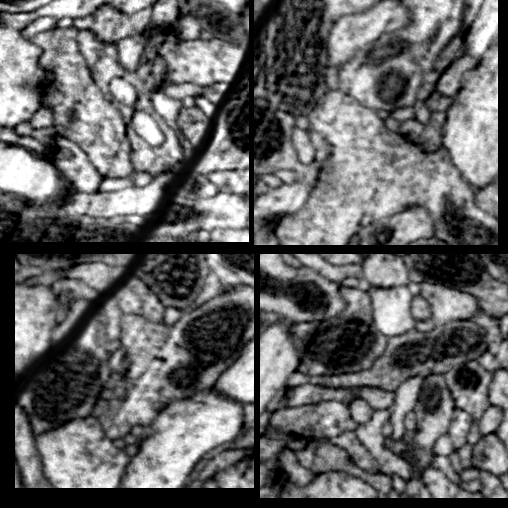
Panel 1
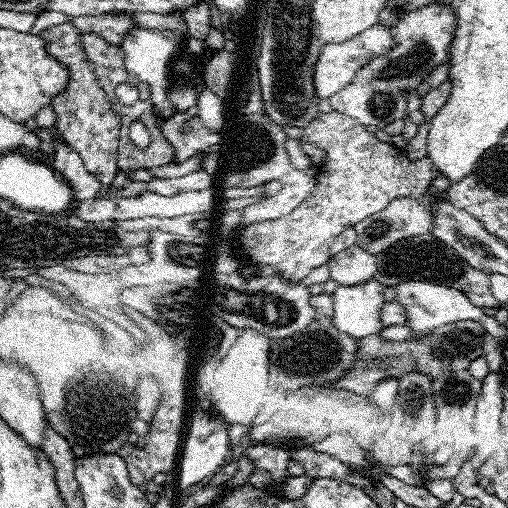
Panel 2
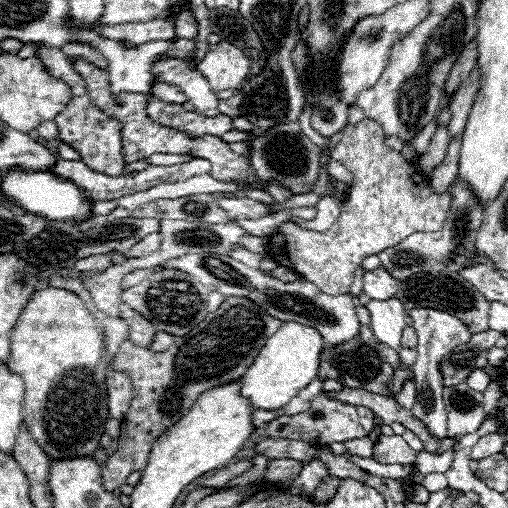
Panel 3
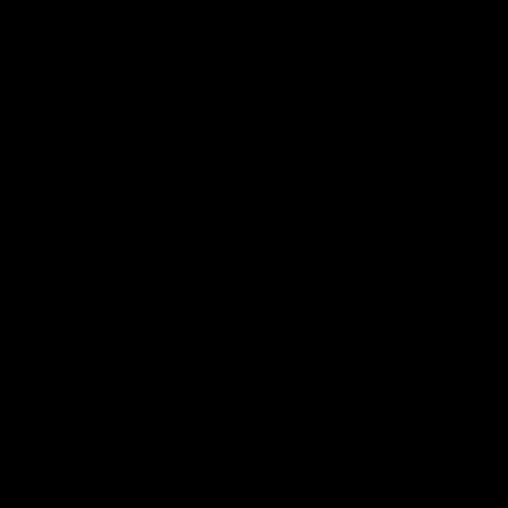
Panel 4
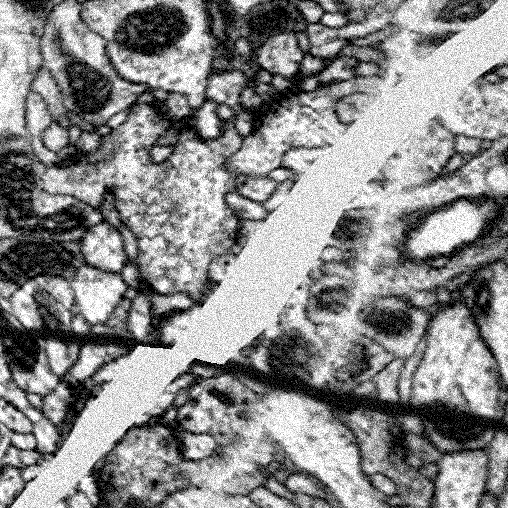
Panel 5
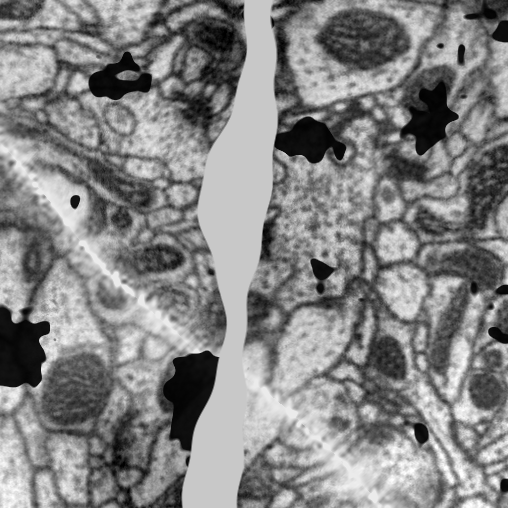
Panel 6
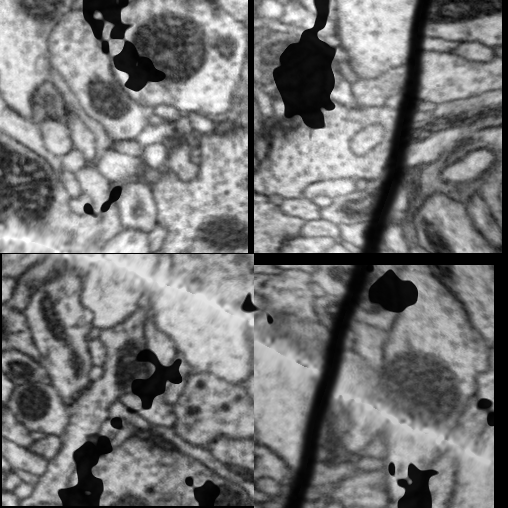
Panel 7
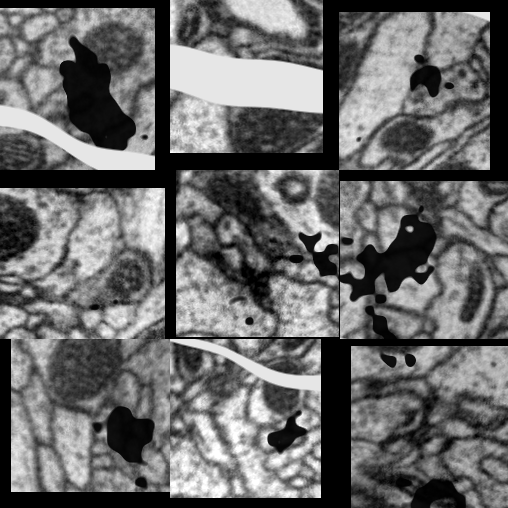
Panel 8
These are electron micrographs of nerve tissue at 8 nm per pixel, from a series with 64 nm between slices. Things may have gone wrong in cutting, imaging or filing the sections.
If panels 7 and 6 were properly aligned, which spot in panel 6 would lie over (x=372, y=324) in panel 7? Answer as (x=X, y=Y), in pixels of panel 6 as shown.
(x=121, y=329)

